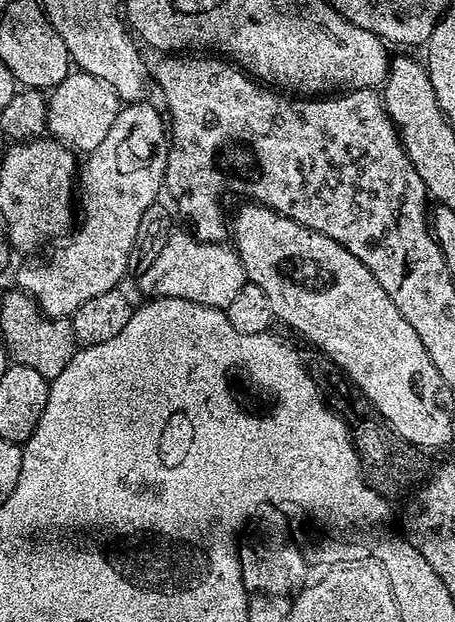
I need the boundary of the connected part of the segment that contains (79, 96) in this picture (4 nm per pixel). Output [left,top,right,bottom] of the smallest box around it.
[47,70,120,153]

